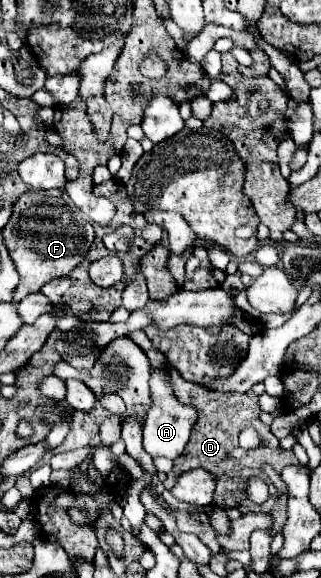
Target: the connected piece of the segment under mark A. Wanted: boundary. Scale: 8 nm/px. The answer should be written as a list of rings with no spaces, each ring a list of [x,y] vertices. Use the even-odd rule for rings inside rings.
[[[152,371],[150,393],[152,393],[152,407],[144,421],[144,449],[148,455],[164,455],[168,459],[176,459],[178,455],[182,455],[188,443],[190,429],[194,427],[198,413],[194,407],[178,403],[178,399],[170,391],[170,377],[166,377],[166,371]]]

